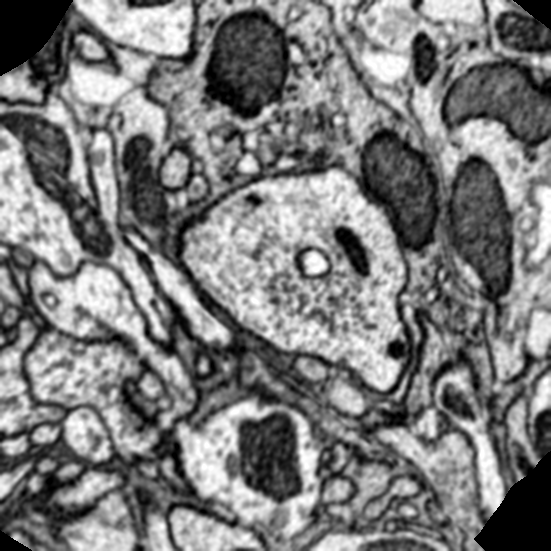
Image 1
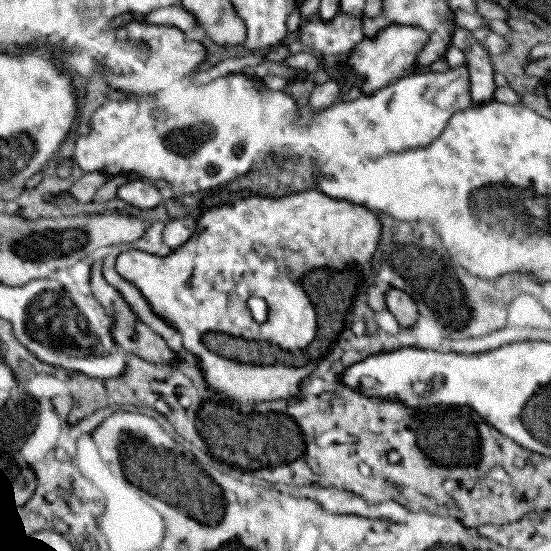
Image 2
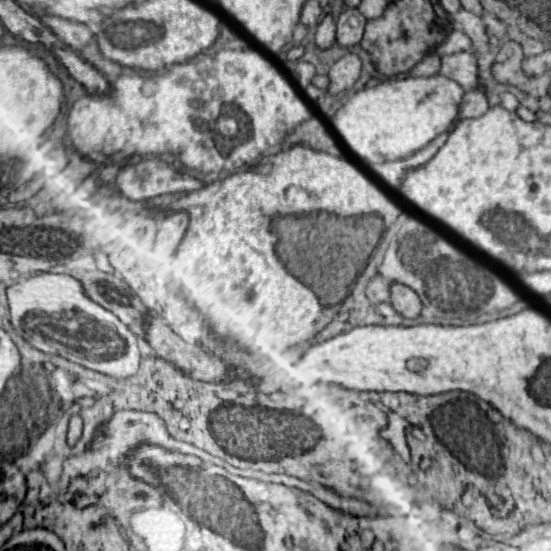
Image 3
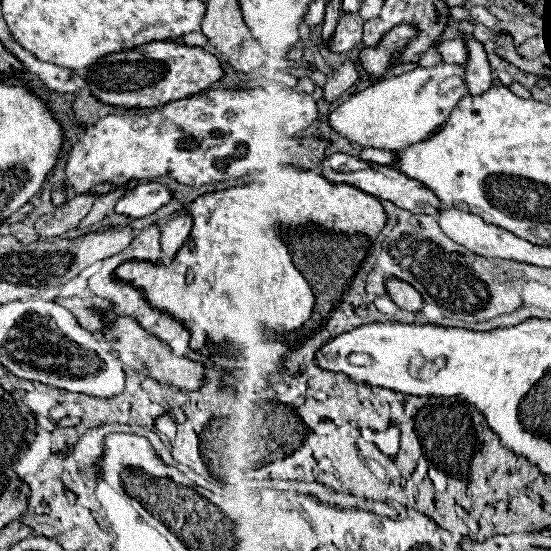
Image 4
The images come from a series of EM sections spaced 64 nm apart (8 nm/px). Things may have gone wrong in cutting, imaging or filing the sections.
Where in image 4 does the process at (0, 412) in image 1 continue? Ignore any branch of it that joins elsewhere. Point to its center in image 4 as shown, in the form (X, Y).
(412, 0)

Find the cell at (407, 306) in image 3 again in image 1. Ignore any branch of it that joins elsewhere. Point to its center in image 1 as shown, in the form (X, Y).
(173, 173)

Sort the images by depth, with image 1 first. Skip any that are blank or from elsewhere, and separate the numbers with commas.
1, 2, 4, 3

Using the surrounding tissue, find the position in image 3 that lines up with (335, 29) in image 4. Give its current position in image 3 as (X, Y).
(331, 25)

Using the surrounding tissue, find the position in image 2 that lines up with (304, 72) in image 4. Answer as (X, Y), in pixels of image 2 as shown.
(296, 72)

